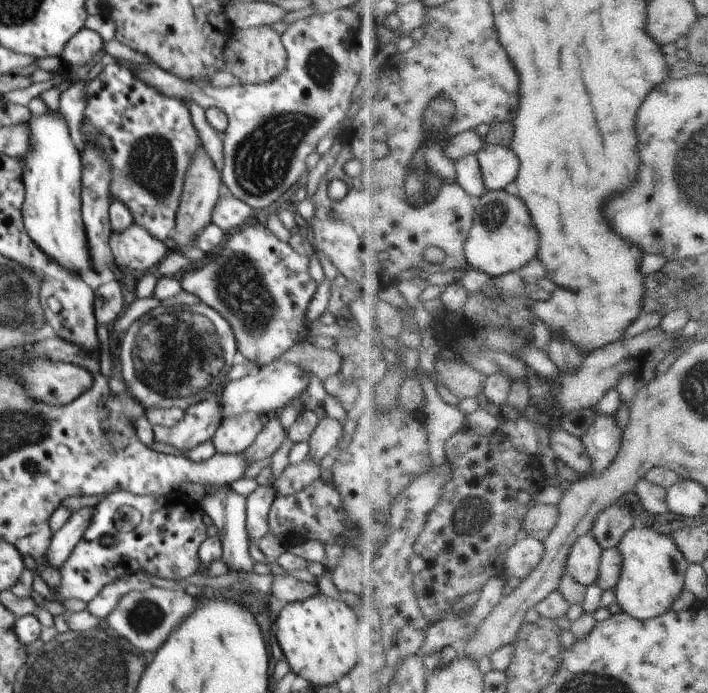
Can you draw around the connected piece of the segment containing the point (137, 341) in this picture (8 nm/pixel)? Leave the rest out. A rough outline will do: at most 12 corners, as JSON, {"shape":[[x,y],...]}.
{"shape":[[154,308],[117,342],[146,410],[203,401],[225,364],[214,324]]}

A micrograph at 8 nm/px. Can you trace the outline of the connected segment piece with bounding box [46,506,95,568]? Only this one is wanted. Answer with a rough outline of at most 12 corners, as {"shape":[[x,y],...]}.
{"shape":[[95,506],[74,511],[52,533],[46,564],[61,568],[92,524]]}

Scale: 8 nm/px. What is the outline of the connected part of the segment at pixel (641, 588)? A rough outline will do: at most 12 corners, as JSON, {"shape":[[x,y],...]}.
{"shape":[[636,526],[619,545],[625,612],[673,609],[691,562],[673,536]]}

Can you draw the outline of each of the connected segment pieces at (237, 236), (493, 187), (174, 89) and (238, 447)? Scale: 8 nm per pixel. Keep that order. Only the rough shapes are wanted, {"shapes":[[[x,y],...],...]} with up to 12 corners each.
{"shapes":[[[255,219],[182,290],[259,368],[309,330],[309,258]],[[486,144],[477,156],[490,191],[517,183],[521,159]],[[359,9],[298,19],[285,70],[213,87],[152,62],[146,86],[221,108],[224,186],[264,210],[350,121]],[[252,412],[222,419],[211,438],[217,453],[254,444],[265,419]]]}

